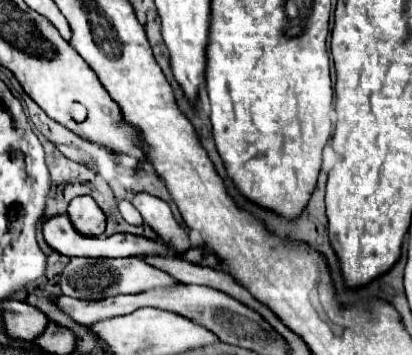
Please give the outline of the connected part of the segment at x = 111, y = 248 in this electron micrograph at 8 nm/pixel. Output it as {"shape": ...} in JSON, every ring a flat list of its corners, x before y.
{"shape":[[57,215,43,225,45,241,51,245,51,249,69,255,69,257,145,257,145,255,161,255,161,253,173,253,169,247,165,247,161,241,153,241,139,235,99,235,99,237,87,237,81,235,73,223,69,223,67,215]]}

